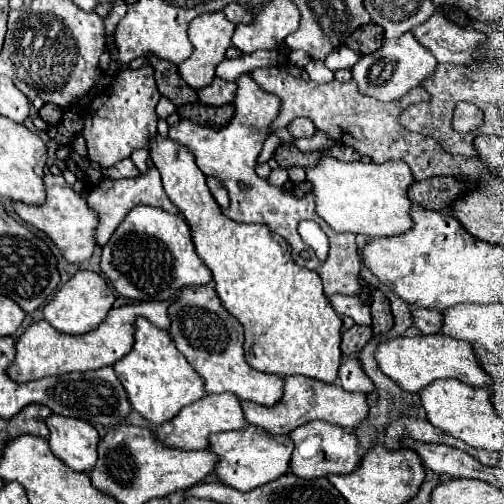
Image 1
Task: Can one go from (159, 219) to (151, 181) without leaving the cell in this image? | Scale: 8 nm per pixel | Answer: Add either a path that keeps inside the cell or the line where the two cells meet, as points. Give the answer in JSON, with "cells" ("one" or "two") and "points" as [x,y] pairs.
{"cells":"two","points":[[102,247],[110,240],[110,237],[120,226],[120,223],[128,216],[128,213],[138,205],[159,207],[174,215],[180,213]]}

